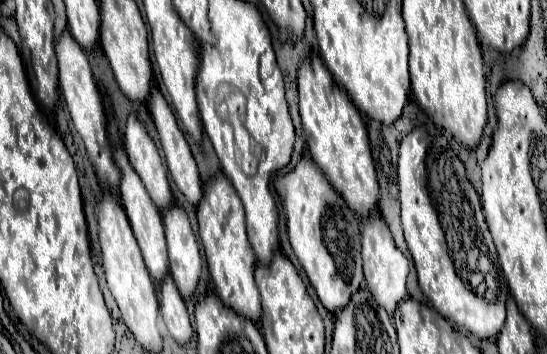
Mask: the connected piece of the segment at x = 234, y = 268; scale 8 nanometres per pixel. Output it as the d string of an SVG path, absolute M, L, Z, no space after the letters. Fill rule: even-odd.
M216 173L216 177L208 183L196 215L198 215L200 239L204 245L208 271L214 281L216 295L226 307L230 307L238 315L258 323L262 309L260 309L260 293L254 283L256 257L246 237L246 221L244 221L242 203L236 195L236 189L232 187L232 183L228 183L224 173ZM228 221L230 221L230 227L226 227Z

